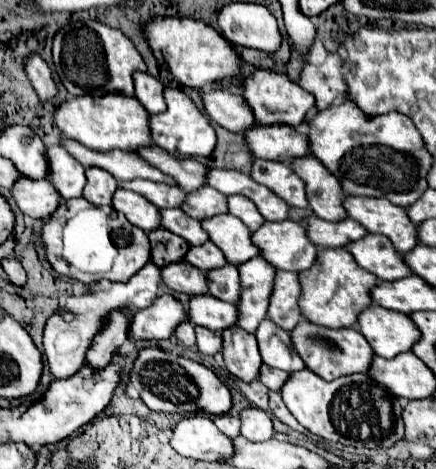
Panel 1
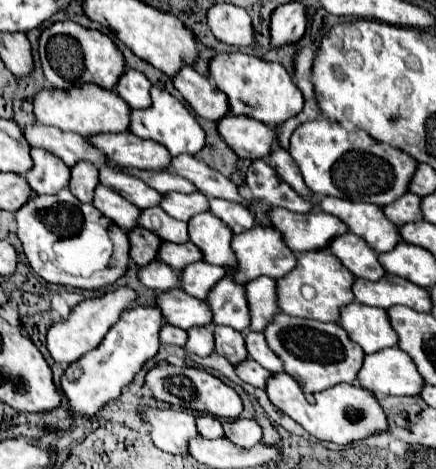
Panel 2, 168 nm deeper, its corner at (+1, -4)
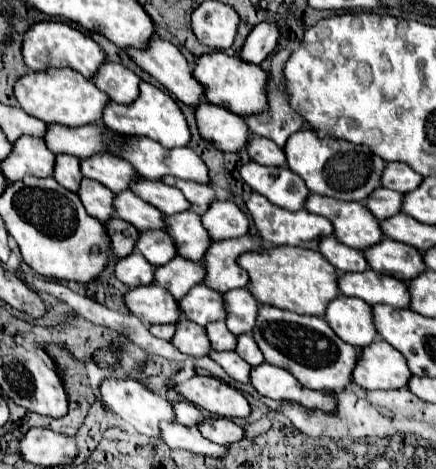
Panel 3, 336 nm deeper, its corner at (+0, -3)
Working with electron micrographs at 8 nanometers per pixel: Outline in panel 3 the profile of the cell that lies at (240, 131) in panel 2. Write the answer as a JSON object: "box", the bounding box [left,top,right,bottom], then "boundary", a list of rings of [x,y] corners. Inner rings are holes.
{"box":[195,102,249,152],"boundary":[[[201,102],[195,108],[195,120],[201,138],[223,152],[239,152],[249,140],[249,128],[245,126],[245,120],[227,108]]]}

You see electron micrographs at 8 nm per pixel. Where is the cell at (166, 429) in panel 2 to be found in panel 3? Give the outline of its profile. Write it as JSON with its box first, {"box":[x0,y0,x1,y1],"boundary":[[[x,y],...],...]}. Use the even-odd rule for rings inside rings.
{"box":[101,378,175,438],"boundary":[[[105,378],[101,382],[101,400],[113,412],[115,418],[123,420],[125,424],[133,426],[137,432],[151,438],[159,438],[159,422],[175,420],[171,404],[165,398],[161,398],[159,394],[151,392],[149,388],[145,388],[143,384],[131,378]]]}

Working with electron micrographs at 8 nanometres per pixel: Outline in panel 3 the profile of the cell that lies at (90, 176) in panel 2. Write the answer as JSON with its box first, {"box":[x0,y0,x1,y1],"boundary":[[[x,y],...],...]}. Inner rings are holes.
{"box":[53,154,81,192],"boundary":[[[57,154],[57,166],[53,166],[53,178],[67,190],[77,192],[77,186],[81,182],[81,170],[79,170],[79,158],[69,154]]]}

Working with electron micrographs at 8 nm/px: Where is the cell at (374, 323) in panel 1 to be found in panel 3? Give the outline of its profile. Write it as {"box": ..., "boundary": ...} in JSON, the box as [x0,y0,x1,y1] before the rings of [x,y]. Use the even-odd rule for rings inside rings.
{"box":[323,296,377,348],"boundary":[[[337,296],[329,302],[323,320],[343,342],[349,342],[351,346],[363,348],[377,338],[371,306],[361,298]]]}

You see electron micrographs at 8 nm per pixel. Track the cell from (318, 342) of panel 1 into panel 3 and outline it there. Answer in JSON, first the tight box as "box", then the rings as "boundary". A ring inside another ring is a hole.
{"box":[251,306,361,392],"boundary":[[[259,306],[251,336],[263,352],[265,362],[291,372],[301,386],[323,392],[341,390],[345,384],[349,384],[351,372],[361,354],[361,348],[349,346],[337,338],[321,316],[301,316],[273,306]]]}

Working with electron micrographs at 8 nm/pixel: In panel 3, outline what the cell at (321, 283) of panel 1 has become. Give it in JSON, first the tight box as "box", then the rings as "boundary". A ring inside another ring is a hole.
{"box":[237,246,339,316],"boundary":[[[273,246],[263,252],[247,252],[237,258],[237,264],[249,274],[249,292],[259,304],[291,310],[297,314],[323,316],[327,304],[339,296],[337,270],[317,252],[299,246]]]}

